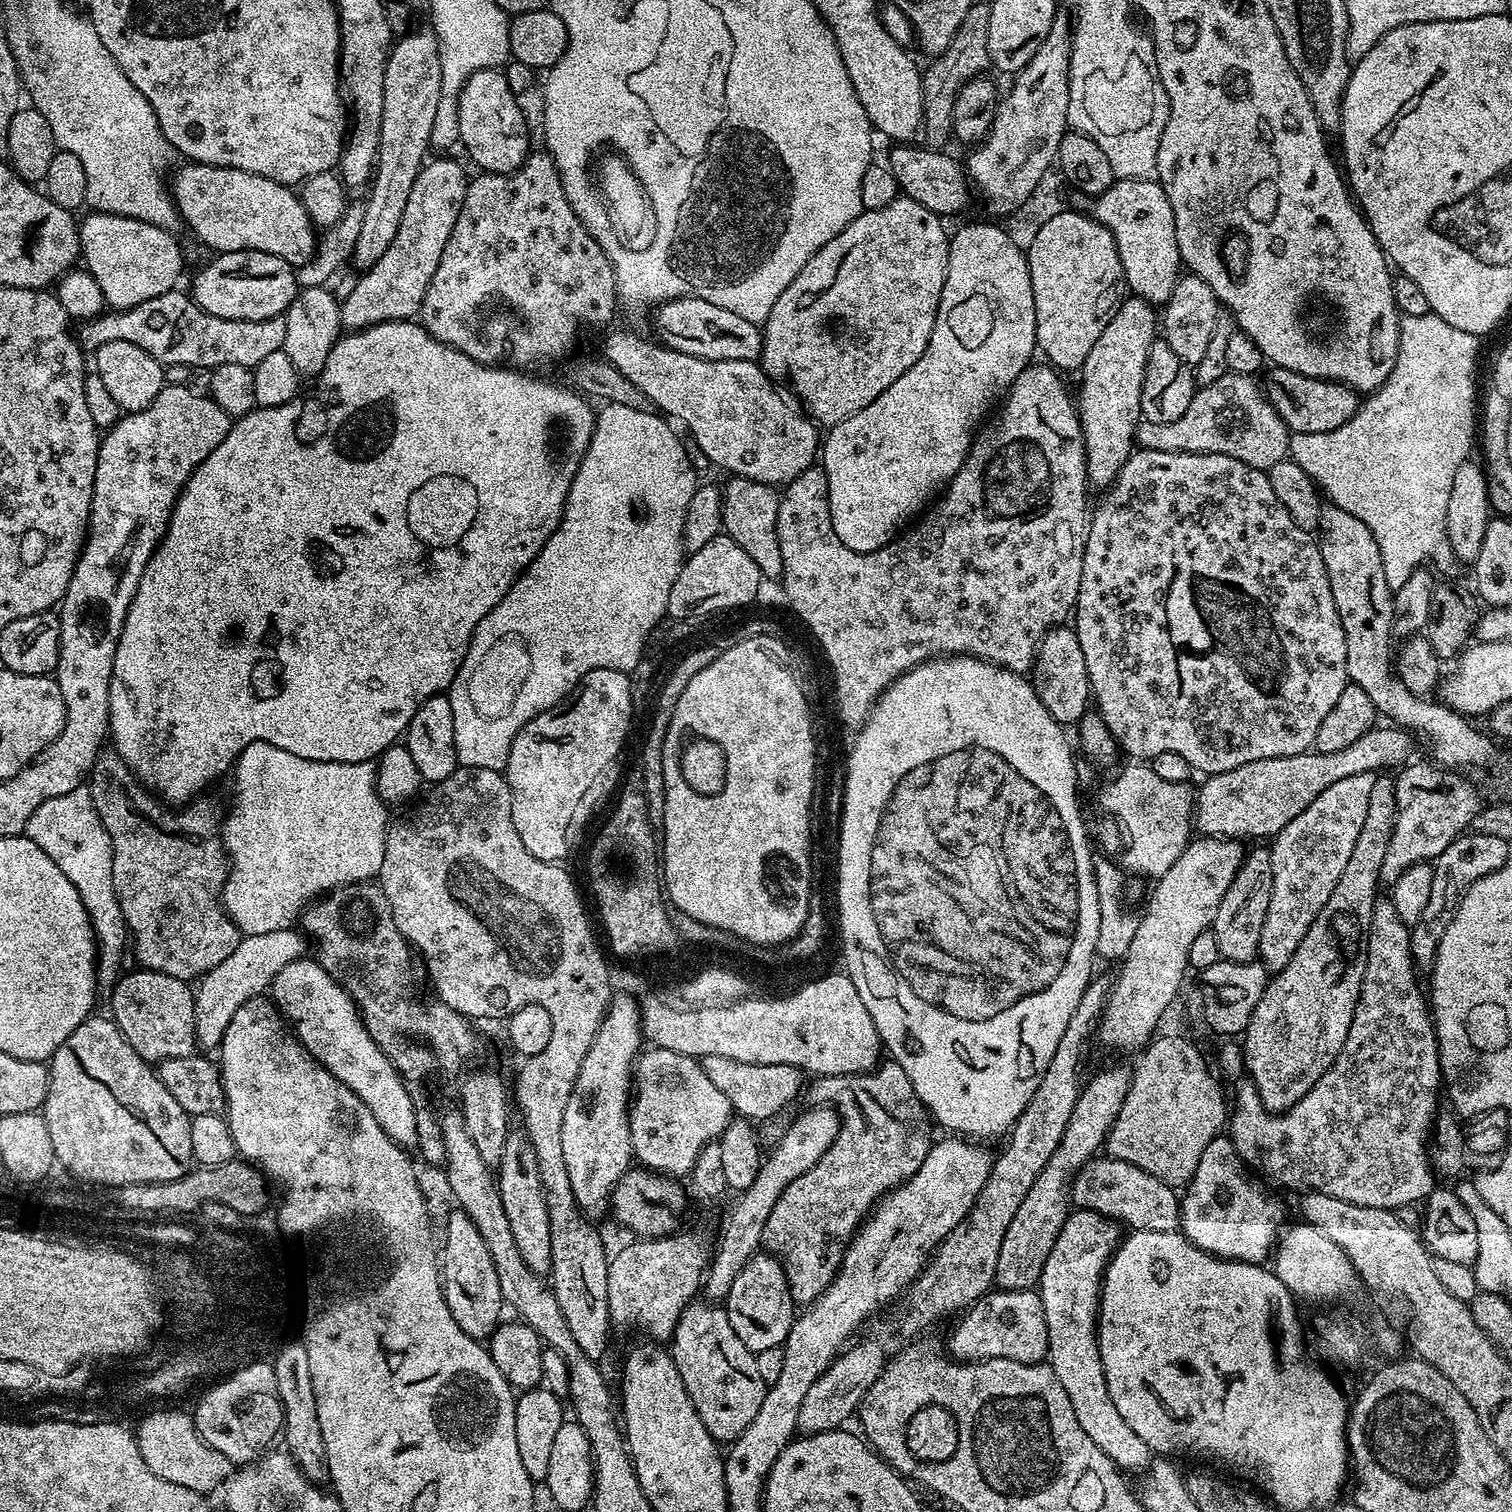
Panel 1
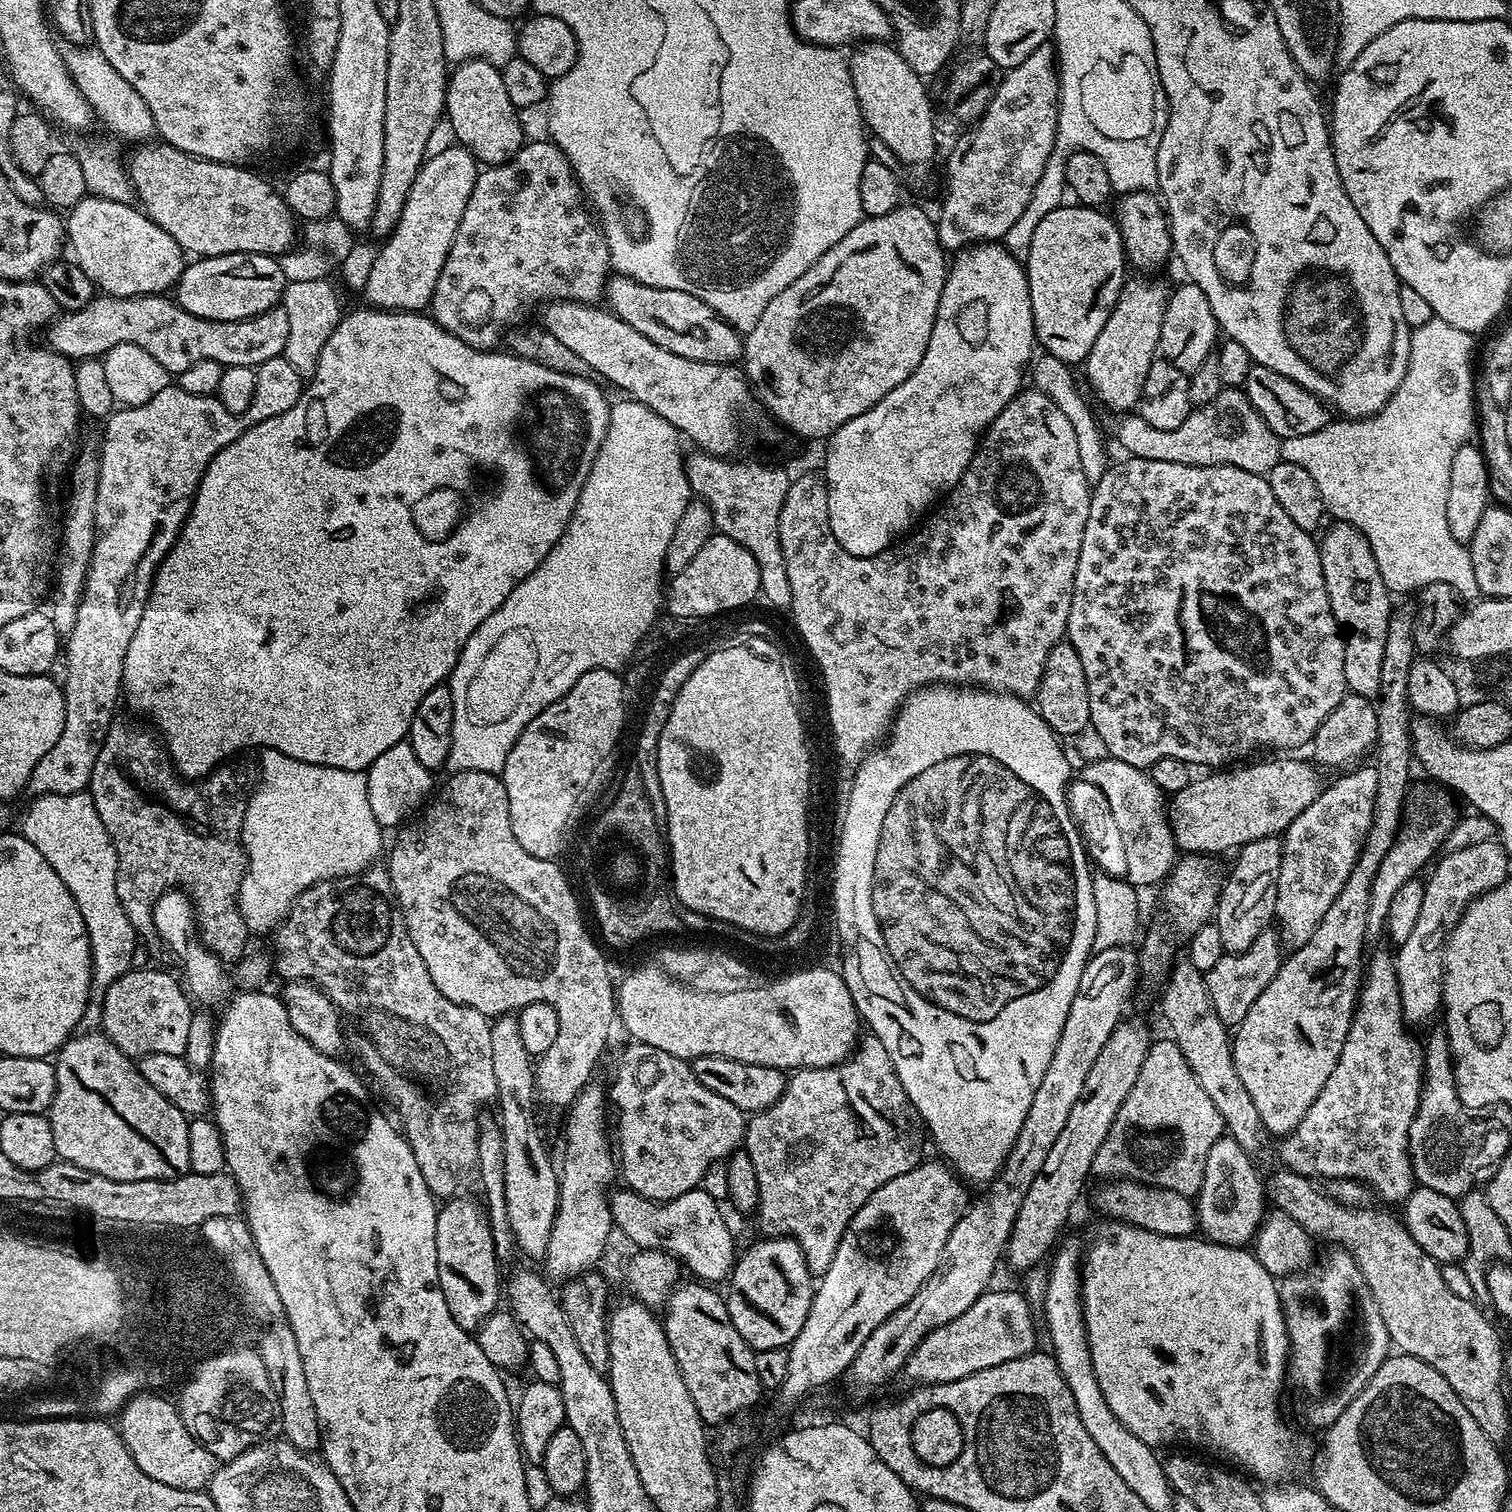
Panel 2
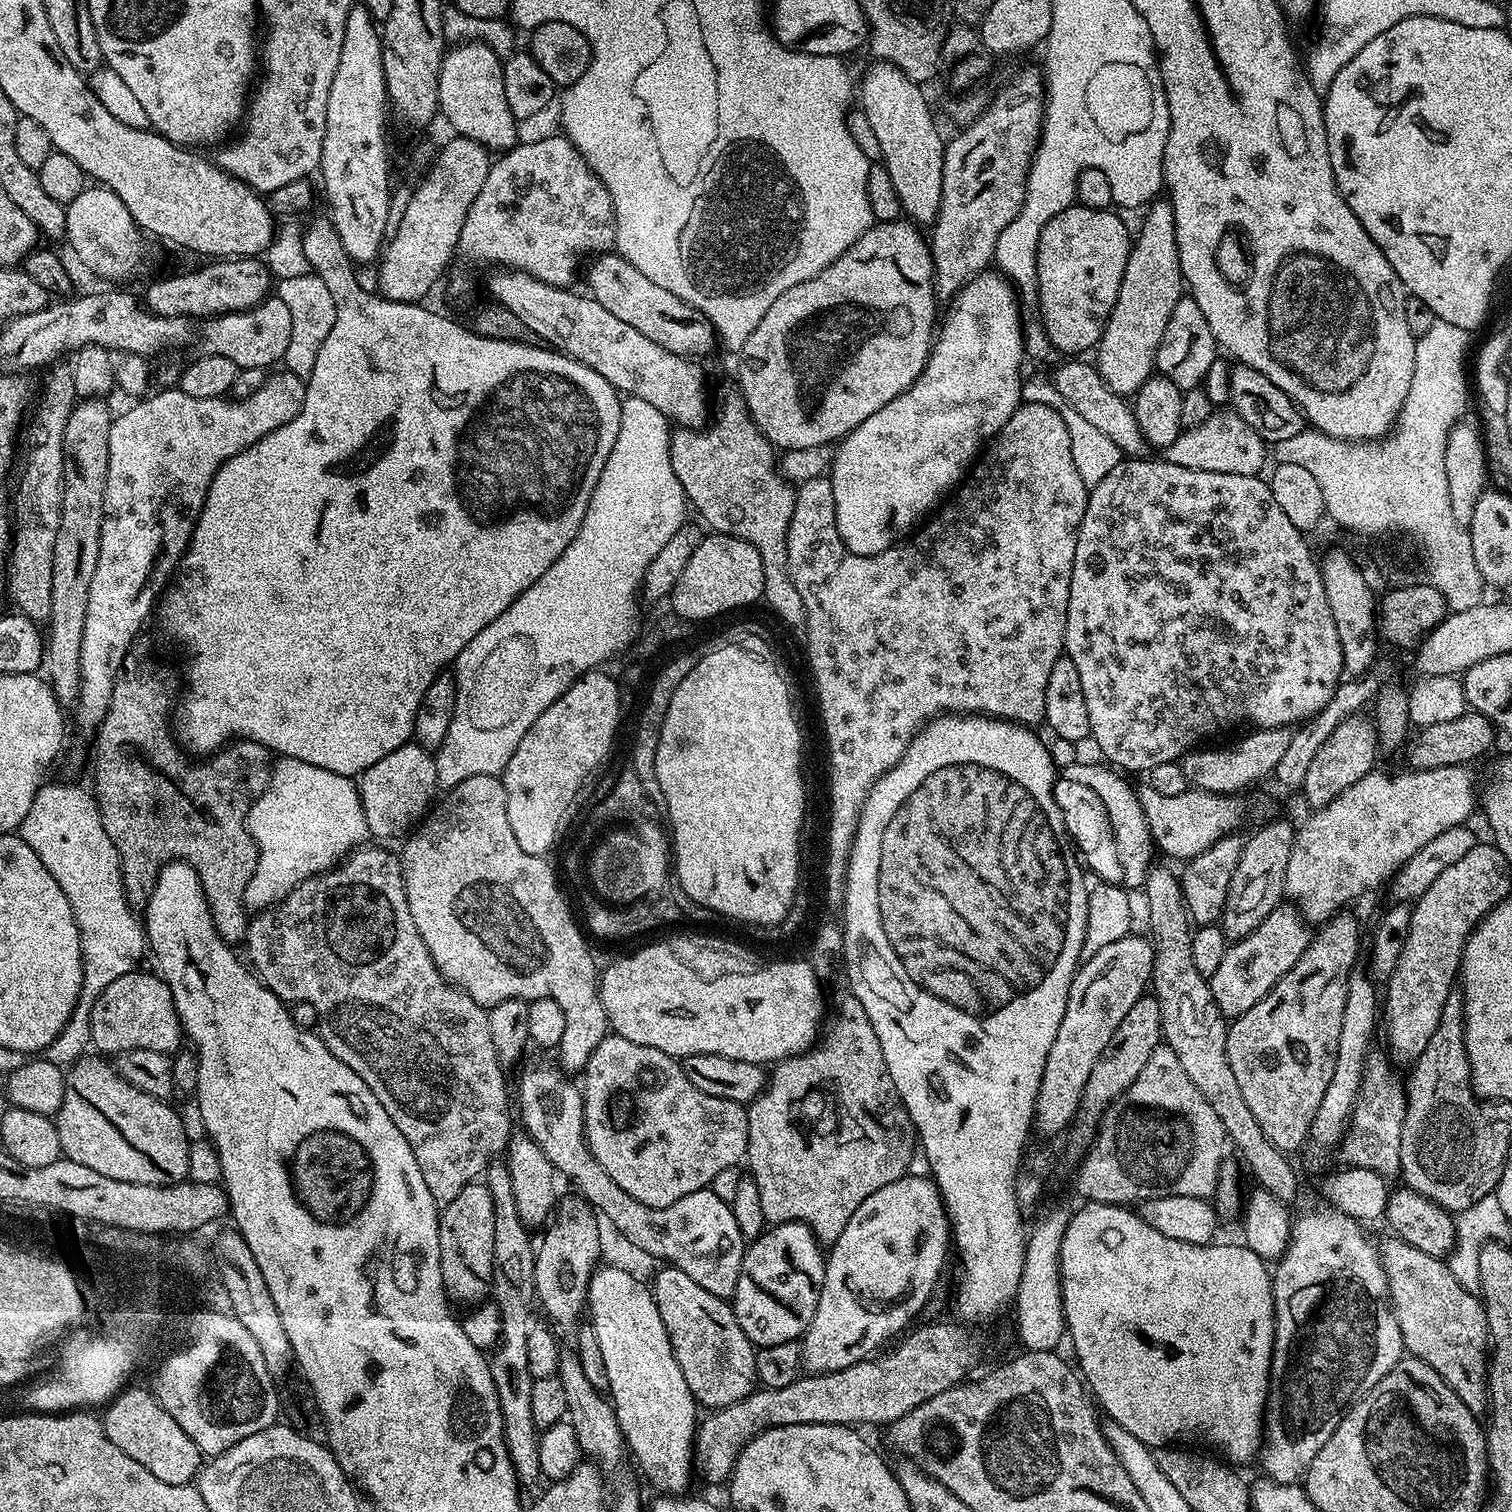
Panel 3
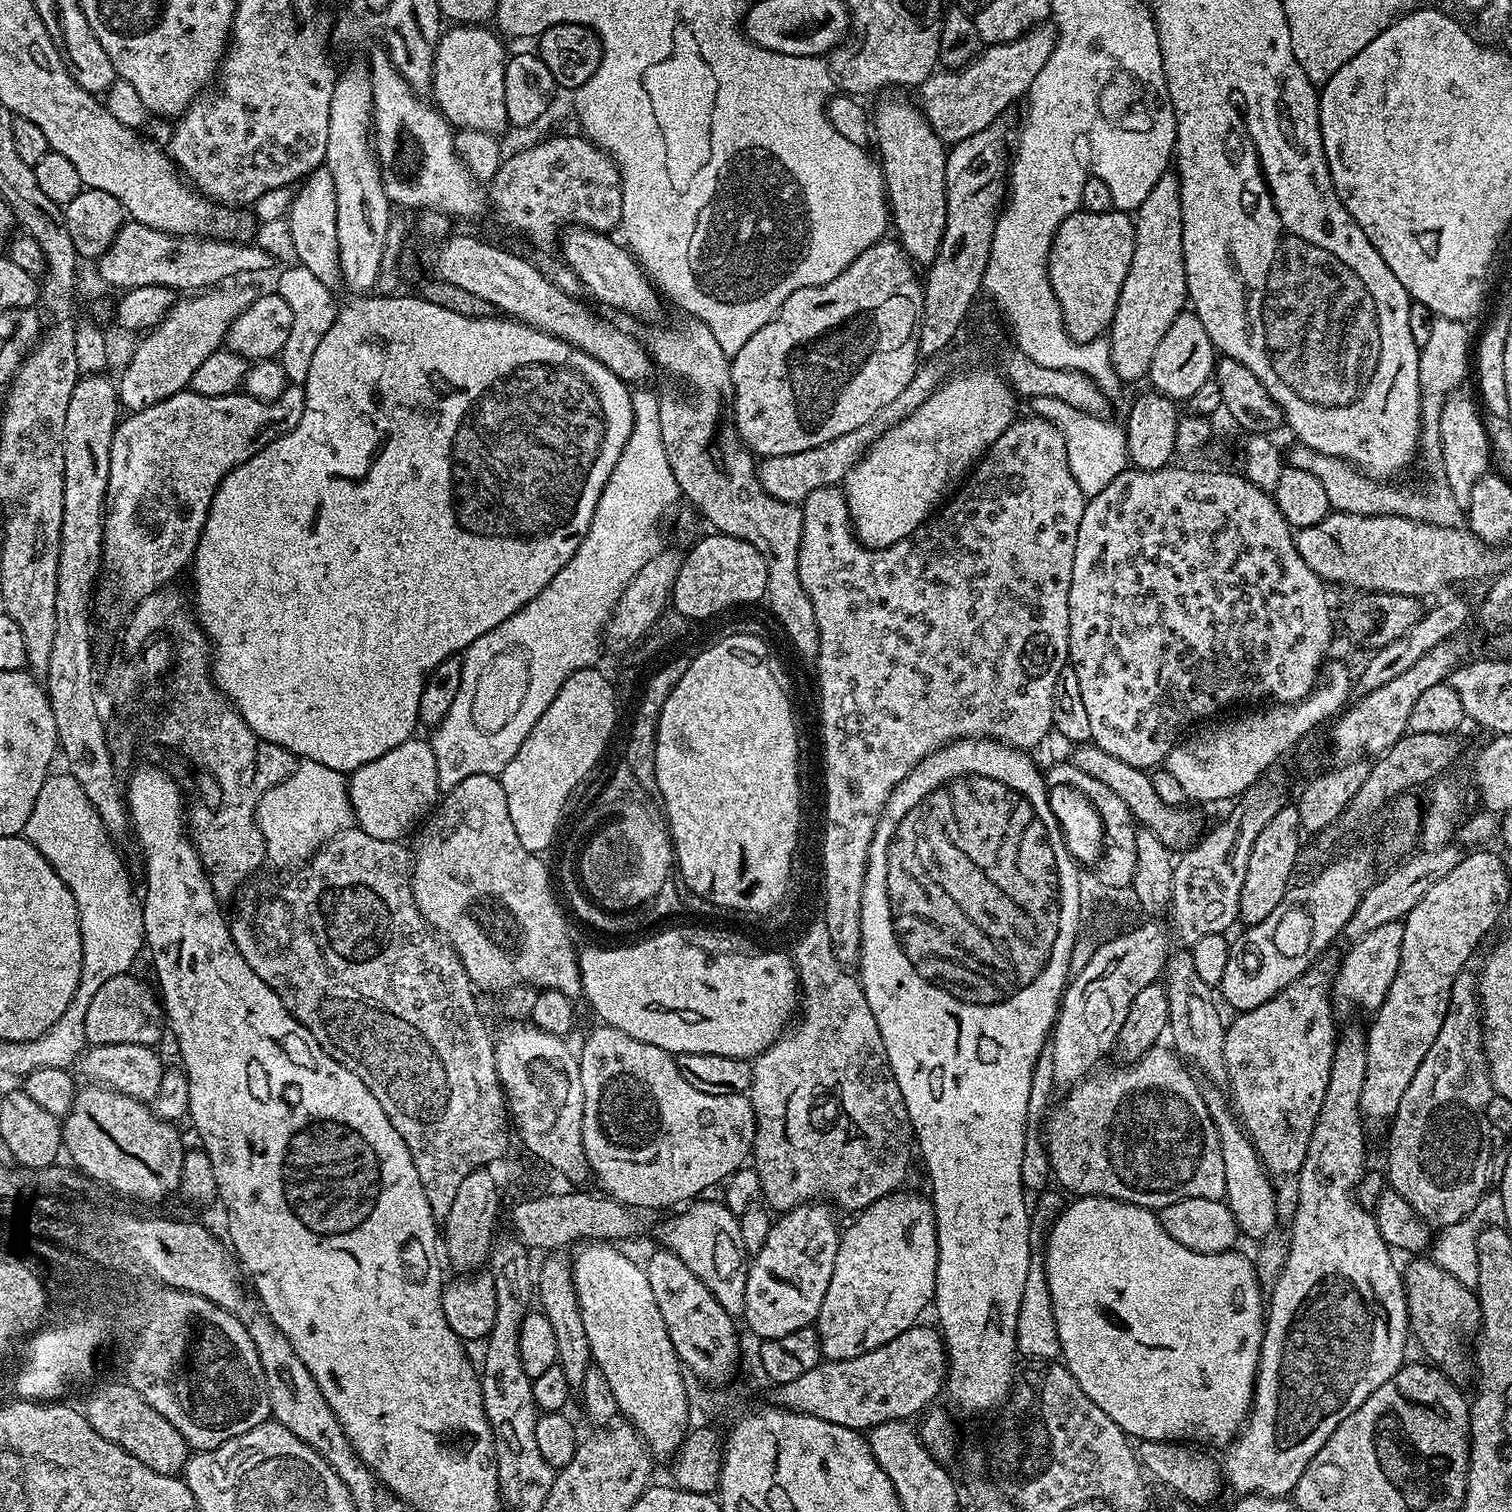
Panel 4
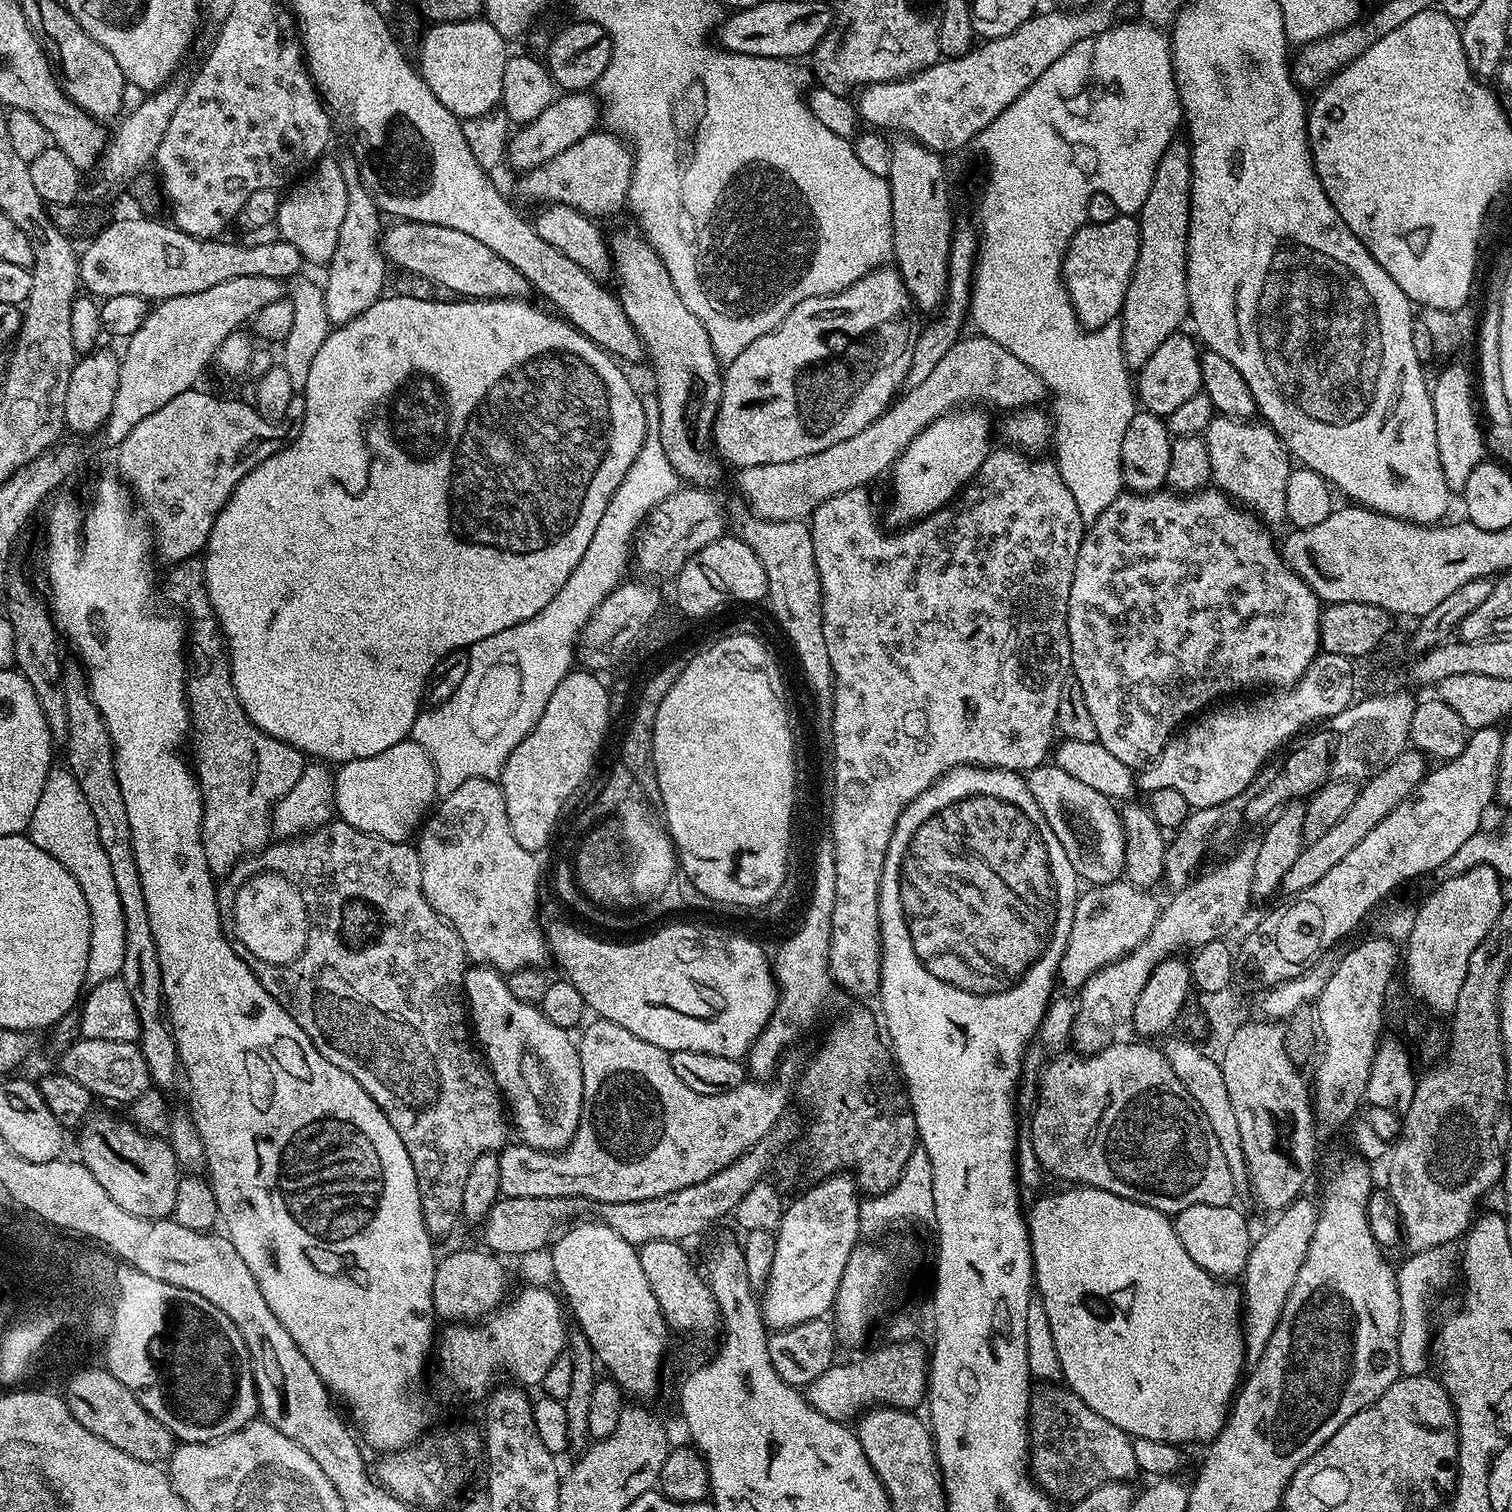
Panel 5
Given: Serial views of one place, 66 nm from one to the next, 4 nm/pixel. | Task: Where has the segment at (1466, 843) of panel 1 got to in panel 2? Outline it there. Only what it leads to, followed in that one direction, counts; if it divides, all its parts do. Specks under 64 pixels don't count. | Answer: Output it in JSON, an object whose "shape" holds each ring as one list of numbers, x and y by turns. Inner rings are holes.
{"shape":[[1493,838,1462,850,1447,851,1435,861,1436,869,1432,877,1427,877,1424,886,1418,926,1414,926,1410,938,1406,938,1406,942,1402,942,1394,952,1402,1010,1409,1025,1417,1026,1441,1011,1444,998,1444,946,1448,936,1456,929,1457,922,1472,900,1477,900,1483,892,1494,890,1508,877,1508,860,1508,851,1500,845,1499,839]]}

